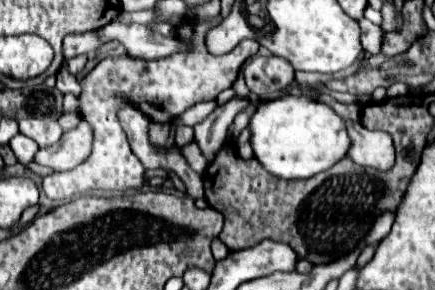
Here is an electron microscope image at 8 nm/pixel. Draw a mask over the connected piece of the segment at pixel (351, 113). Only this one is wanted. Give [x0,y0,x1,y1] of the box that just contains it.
[315,95,361,122]

